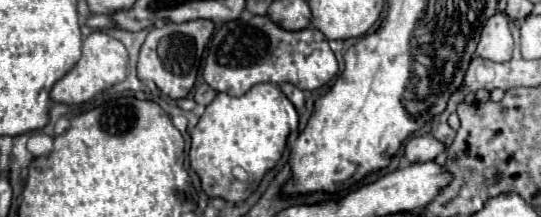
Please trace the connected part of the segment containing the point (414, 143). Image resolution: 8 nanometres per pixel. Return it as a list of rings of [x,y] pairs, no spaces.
[[[423,135],[423,137],[411,137],[405,145],[405,159],[411,163],[419,163],[419,161],[433,161],[441,151],[445,151],[447,147],[443,143],[439,143],[435,137],[431,135]]]

